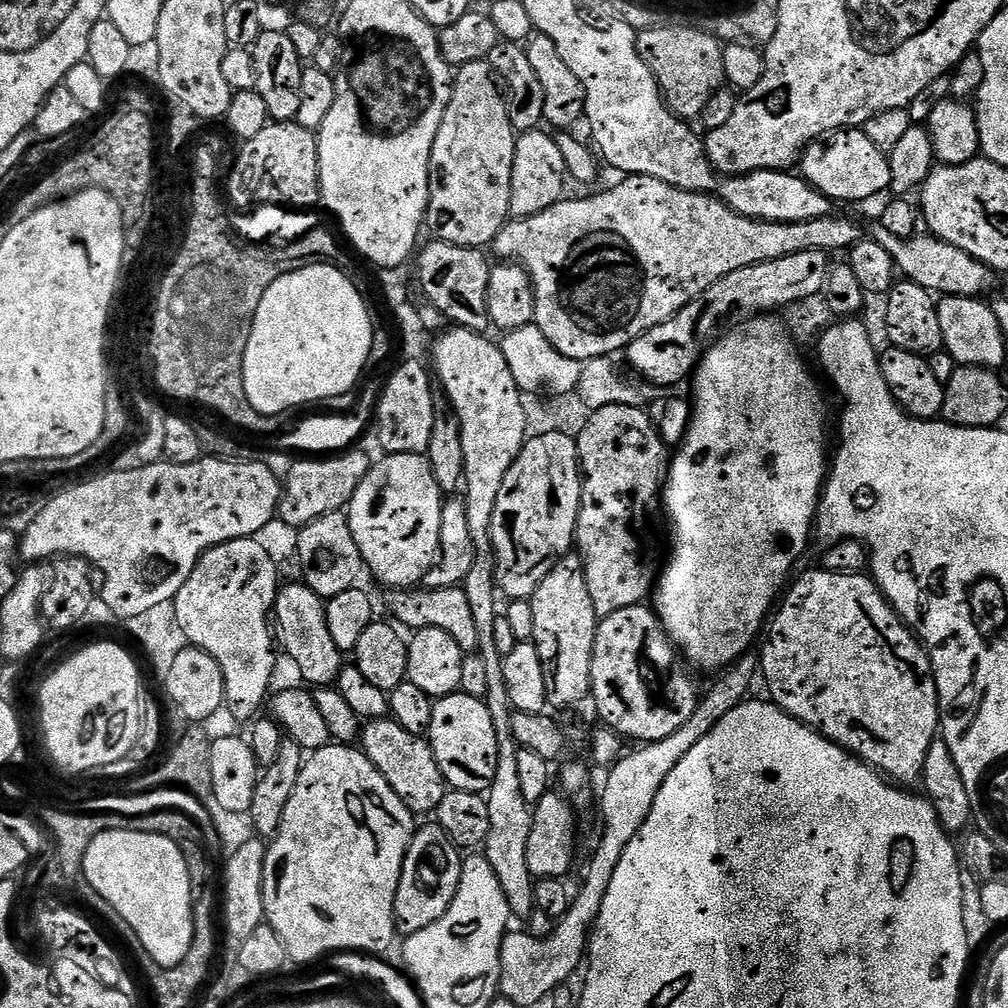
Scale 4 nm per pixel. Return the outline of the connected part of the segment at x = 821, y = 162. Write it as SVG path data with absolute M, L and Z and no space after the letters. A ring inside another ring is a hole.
M845 128L842 132L831 132L829 136L823 137L814 141L812 144L808 145L802 153L802 165L804 164L804 169L802 169L802 175L808 183L814 185L817 190L822 194L826 194L834 202L840 202L840 200L868 200L871 196L876 196L879 192L888 192L892 186L892 179L890 178L890 162L888 161L888 152L884 151L878 145L870 140L860 128Z

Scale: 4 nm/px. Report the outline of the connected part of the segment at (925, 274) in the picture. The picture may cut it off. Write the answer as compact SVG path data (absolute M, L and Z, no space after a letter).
M879 222L867 225L866 236L867 239L878 242L878 246L884 247L886 254L894 258L896 271L903 279L912 280L933 294L980 298L992 284L993 269L982 261L975 260L970 254L966 254L966 250L940 240L937 236L917 234L908 240L903 240L898 238L898 234L890 234L890 230L886 230L886 226L882 226Z

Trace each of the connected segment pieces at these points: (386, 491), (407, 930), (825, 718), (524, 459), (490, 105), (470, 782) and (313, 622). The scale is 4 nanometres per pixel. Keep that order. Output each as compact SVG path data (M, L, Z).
M388 454L371 465L362 478L354 498L348 503L348 525L358 542L358 550L364 559L365 569L376 580L381 580L388 590L412 590L423 581L440 554L440 531L442 530L442 510L444 500L434 470L427 455Z
M429 822L425 828L424 825L417 827L402 862L402 878L394 898L397 933L407 938L418 930L426 930L426 926L434 926L434 922L438 922L438 918L450 910L450 902L454 902L461 874L461 849L452 843L439 824Z
M827 570L812 571L805 571L800 574L800 577L798 577L799 575L795 577L795 580L797 579L796 585L794 585L794 580L791 587L783 593L782 599L767 625L766 635L763 637L763 640L765 639L764 649L758 652L759 671L762 673L762 678L764 674L764 680L768 683L769 694L767 693L767 695L770 697L771 703L776 704L783 712L789 712L795 720L802 721L807 728L813 728L814 731L825 736L827 740L836 743L839 748L851 752L859 760L869 764L877 772L887 777L889 781L900 786L912 786L908 784L914 783L915 780L917 783L923 777L926 750L930 750L930 746L938 738L940 732L940 699L936 689L936 679L932 673L932 659L929 658L916 633L901 620L883 592L876 587L875 580L864 574L830 572Z
M562 433L544 434L526 439L516 461L502 481L494 505L492 520L492 544L496 555L496 587L508 595L509 601L531 601L534 590L550 574L558 561L573 551L576 539L576 523L580 513L580 455L573 437Z
M487 60L470 62L464 64L455 73L452 81L452 97L450 106L446 106L446 114L442 118L442 126L438 126L438 134L434 138L434 150L428 163L428 214L426 217L426 228L437 240L445 240L454 246L463 248L487 249L491 245L492 239L503 230L505 224L510 219L510 178L512 177L512 167L514 166L514 150L516 149L517 131L512 127L508 117L508 102L501 85L498 83L498 77L489 66Z
M462 691L439 697L434 703L434 718L430 718L426 739L449 789L481 794L488 792L498 765L498 741L484 700L467 696Z
M303 582L287 584L277 591L274 605L274 632L278 637L279 647L282 652L284 647L285 654L296 663L305 685L335 685L340 678L340 669L345 667L346 656L338 650L338 646L334 646L334 638L330 638L330 626L326 626L324 609L326 602Z

